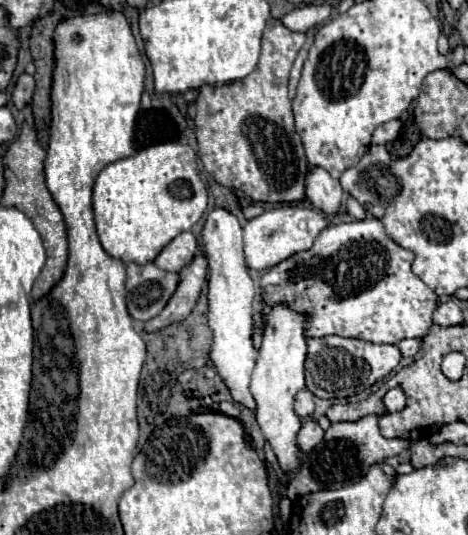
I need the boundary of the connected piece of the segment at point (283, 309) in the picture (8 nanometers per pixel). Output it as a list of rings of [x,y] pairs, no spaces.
[[[277,303],[271,307],[271,311],[265,317],[265,327],[263,327],[263,339],[259,347],[259,357],[251,375],[251,393],[257,401],[257,423],[261,431],[265,433],[267,441],[271,443],[279,465],[289,471],[297,465],[297,431],[301,427],[299,417],[293,411],[293,401],[297,391],[305,387],[305,377],[303,377],[303,365],[305,365],[305,355],[307,355],[307,341],[305,341],[305,331],[307,331],[309,315],[303,311],[291,309],[289,303]]]

